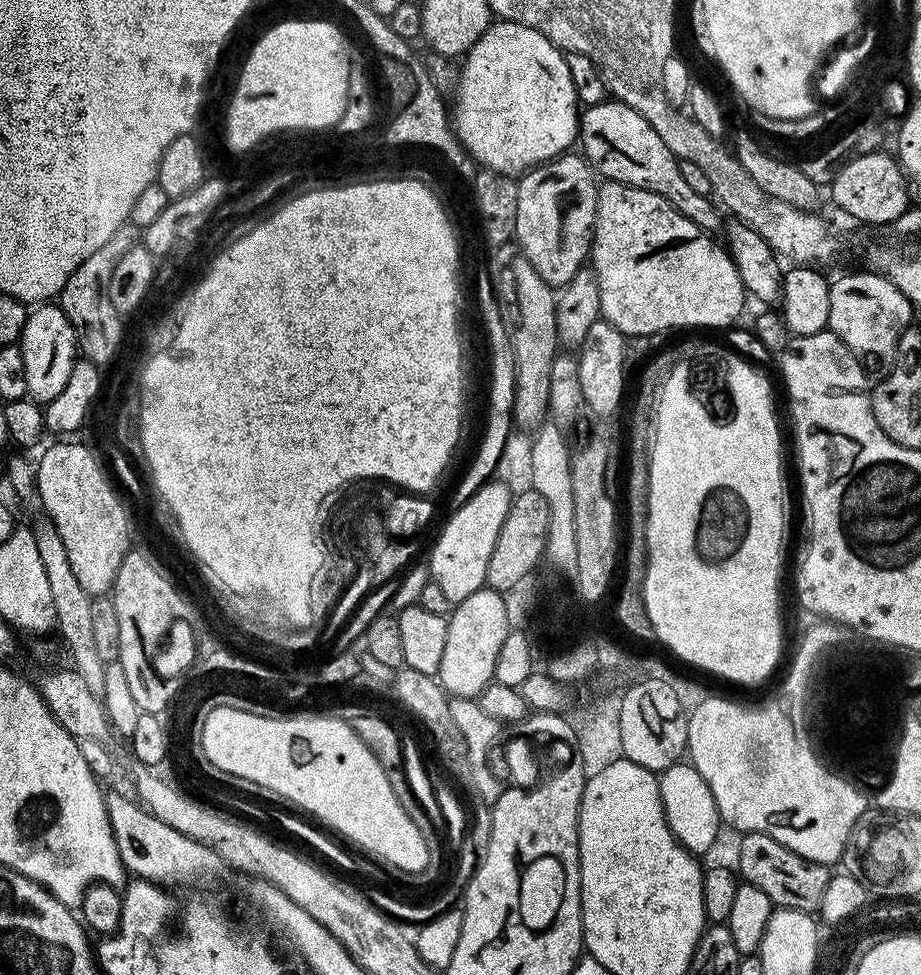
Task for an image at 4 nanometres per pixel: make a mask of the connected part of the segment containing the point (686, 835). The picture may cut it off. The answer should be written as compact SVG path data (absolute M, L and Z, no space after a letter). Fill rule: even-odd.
M690 762L671 764L665 772L659 773L660 797L664 807L664 817L677 842L693 854L708 852L716 844L716 835L722 829L718 802L706 786L706 778Z

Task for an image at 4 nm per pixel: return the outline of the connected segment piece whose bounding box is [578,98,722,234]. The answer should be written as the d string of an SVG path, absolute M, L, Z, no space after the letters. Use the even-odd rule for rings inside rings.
M609 98L601 104L589 104L578 116L578 148L585 160L604 180L619 186L650 190L661 195L671 206L709 234L720 228L721 209L711 195L703 196L682 178L680 161L658 138L658 130L621 100ZM581 148L581 149L580 149ZM601 172L601 173L600 173ZM717 208L717 209L716 209Z

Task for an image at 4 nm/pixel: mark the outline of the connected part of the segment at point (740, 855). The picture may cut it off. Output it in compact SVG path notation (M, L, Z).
M746 832L739 839L740 849L736 852L735 867L743 883L758 886L758 890L765 892L766 898L770 898L776 908L819 913L822 894L826 894L826 886L833 877L829 865L802 858L794 854L794 850L782 846L782 842L761 832Z

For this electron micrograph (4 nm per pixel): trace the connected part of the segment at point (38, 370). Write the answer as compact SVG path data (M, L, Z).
M44 302L33 307L26 318L26 326L20 335L18 347L22 354L22 370L26 372L28 396L37 404L47 406L49 402L62 394L62 390L66 390L66 382L70 382L70 370L74 370L78 359L76 335L74 326L70 326L70 318L66 318L64 311L52 302Z

